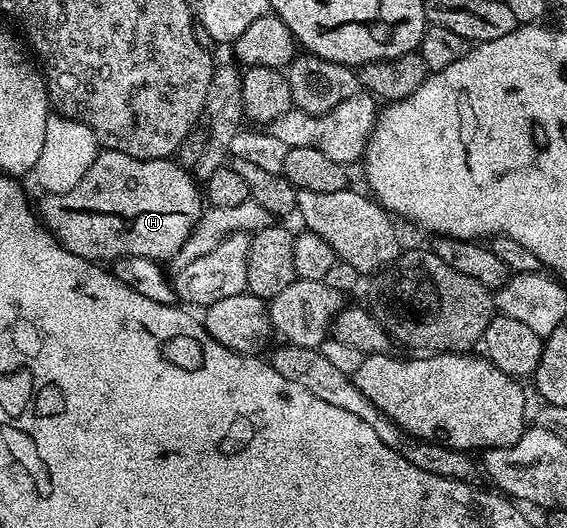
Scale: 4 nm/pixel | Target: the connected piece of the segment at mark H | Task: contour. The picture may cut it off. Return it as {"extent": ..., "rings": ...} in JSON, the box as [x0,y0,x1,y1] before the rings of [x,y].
{"extent":[38,149,206,261],"rings":[[[107,149],[97,154],[94,165],[86,169],[86,177],[82,177],[82,181],[78,181],[74,189],[66,189],[66,193],[53,195],[44,193],[41,196],[38,214],[47,231],[70,253],[93,261],[111,261],[118,257],[170,261],[182,247],[182,241],[190,237],[194,225],[198,225],[200,214],[206,206],[201,188],[190,174],[189,168],[180,166],[171,158],[135,159],[126,153]]]}

